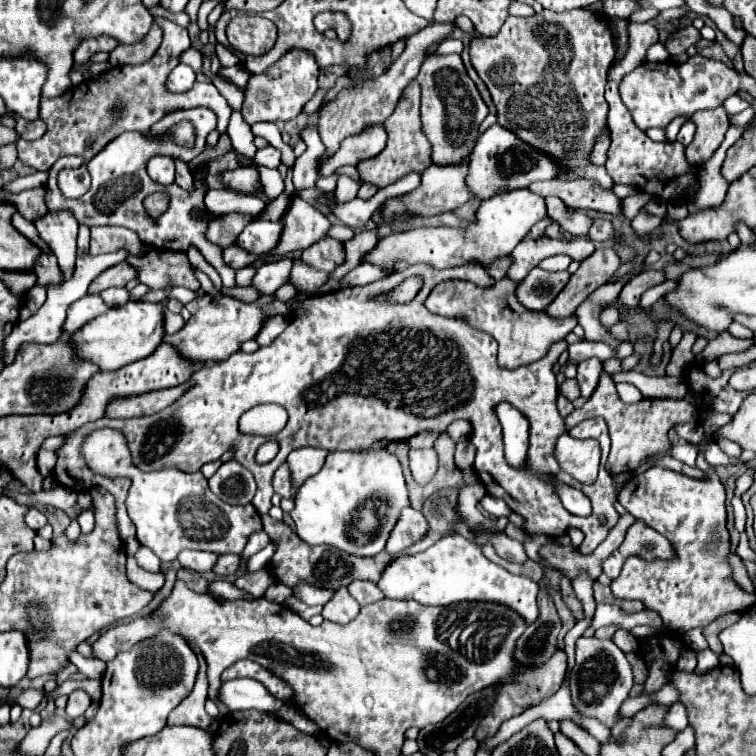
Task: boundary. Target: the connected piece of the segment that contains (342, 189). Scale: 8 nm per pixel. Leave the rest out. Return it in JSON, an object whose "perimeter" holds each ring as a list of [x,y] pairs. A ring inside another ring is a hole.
{"perimeter":[[[340,173],[338,175],[338,185],[334,189],[334,203],[344,203],[344,201],[350,201],[356,197],[356,191],[358,191],[358,183],[354,179],[350,179],[348,175]]]}

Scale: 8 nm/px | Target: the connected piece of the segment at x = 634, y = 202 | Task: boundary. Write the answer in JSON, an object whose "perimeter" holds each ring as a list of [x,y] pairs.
{"perimeter":[[[640,191],[638,195],[632,195],[632,197],[622,199],[622,215],[624,215],[626,219],[634,219],[634,215],[638,215],[638,211],[640,211],[650,199],[654,199],[654,197],[652,197],[650,193],[644,193],[644,191]]]}

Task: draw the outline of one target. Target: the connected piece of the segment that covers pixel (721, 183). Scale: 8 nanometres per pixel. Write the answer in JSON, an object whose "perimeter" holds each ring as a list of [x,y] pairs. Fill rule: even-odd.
{"perimeter":[[[736,127],[728,129],[726,139],[718,147],[718,151],[712,155],[712,159],[708,159],[706,163],[702,163],[698,167],[700,189],[688,201],[688,211],[690,213],[698,213],[698,211],[704,211],[704,209],[714,209],[724,201],[724,195],[728,191],[728,183],[720,175],[720,167],[722,167],[722,161],[724,161],[724,155],[726,155],[728,147],[732,147],[740,137],[742,137],[742,129],[736,129]]]}

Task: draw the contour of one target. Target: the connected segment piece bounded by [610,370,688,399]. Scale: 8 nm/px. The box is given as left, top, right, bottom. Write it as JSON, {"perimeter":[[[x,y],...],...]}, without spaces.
{"perimeter":[[[636,371],[614,373],[610,375],[614,383],[629,382],[635,385],[645,398],[683,399],[688,385],[684,377],[648,376]]]}

